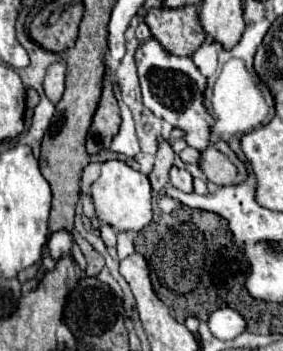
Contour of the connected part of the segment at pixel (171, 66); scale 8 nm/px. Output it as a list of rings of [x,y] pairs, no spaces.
[[[148,38],[138,44],[134,60],[138,68],[144,106],[150,112],[154,112],[158,118],[164,118],[172,126],[182,128],[186,132],[188,146],[196,150],[204,150],[210,144],[210,126],[214,118],[206,112],[202,104],[206,78],[198,72],[192,58],[170,54],[168,50],[162,48],[162,44],[156,38]]]

